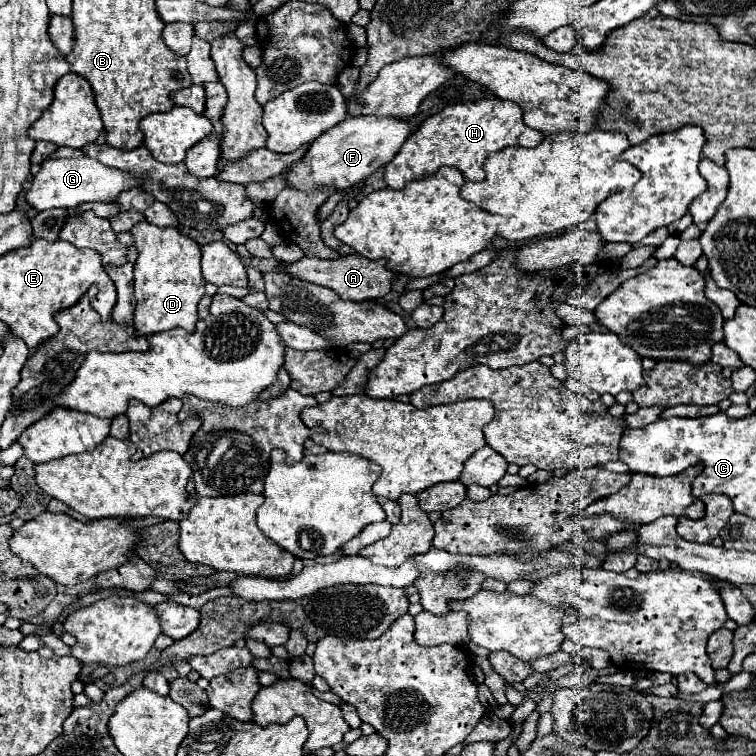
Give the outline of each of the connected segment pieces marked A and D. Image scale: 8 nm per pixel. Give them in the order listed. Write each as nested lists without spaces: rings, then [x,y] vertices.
[[[357,253],[353,255],[345,255],[333,261],[327,259],[319,259],[319,257],[303,257],[297,263],[291,265],[281,265],[281,269],[285,269],[291,277],[299,277],[305,279],[309,283],[315,285],[323,285],[333,289],[341,299],[349,299],[349,301],[365,301],[365,299],[379,299],[383,295],[389,293],[393,281],[397,279],[397,275],[393,271],[387,269],[385,259],[379,261],[369,261]]]
[[[147,221],[131,229],[133,247],[139,251],[135,261],[135,319],[137,335],[151,335],[181,327],[195,331],[197,303],[203,297],[205,281],[201,277],[201,249],[197,241],[183,235],[175,227],[155,227]]]

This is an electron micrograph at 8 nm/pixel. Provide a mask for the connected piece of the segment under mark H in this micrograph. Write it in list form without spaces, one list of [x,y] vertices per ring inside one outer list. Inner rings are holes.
[[[481,99],[475,103],[459,103],[427,117],[421,127],[403,143],[391,163],[385,165],[385,183],[391,189],[403,189],[407,181],[433,175],[439,167],[457,167],[467,181],[485,179],[485,161],[491,153],[511,145],[536,147],[543,135],[523,123],[523,111],[517,103],[503,99]]]

